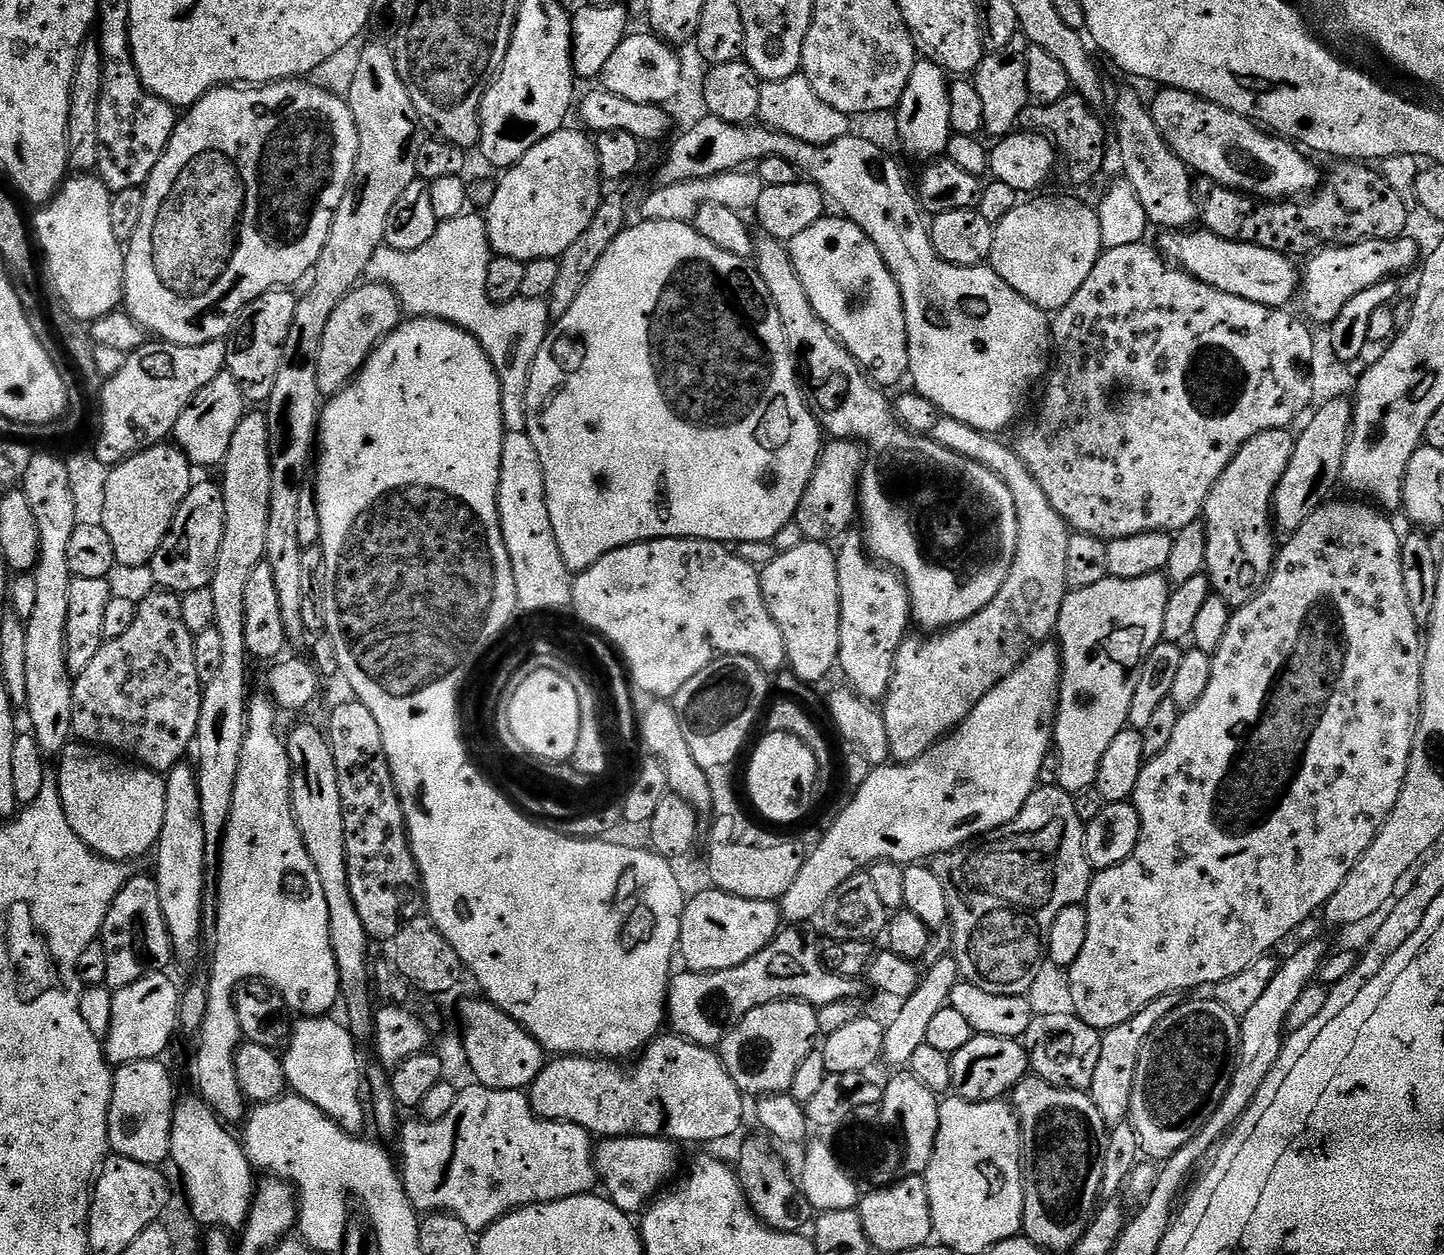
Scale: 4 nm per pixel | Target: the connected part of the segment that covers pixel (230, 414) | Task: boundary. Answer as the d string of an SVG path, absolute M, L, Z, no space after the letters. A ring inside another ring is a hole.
M222 371L210 386L206 386L188 404L188 408L178 418L174 433L174 443L176 447L182 449L188 460L197 469L212 468L223 465L226 458L226 450L230 450L230 438L234 438L234 430L238 430L238 422L246 415L246 401L234 374Z

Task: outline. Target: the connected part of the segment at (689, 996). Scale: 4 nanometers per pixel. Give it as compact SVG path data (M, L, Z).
M784 926L776 936L754 958L742 962L738 966L730 966L730 970L717 972L694 972L680 970L671 977L668 986L668 1003L666 1005L666 1020L671 1031L677 1036L685 1036L690 1042L700 1044L704 1048L715 1049L758 1006L766 1006L779 1000L800 1000L803 1004L819 1006L821 1004L839 1004L851 1001L860 992L861 981L856 978L839 976L829 970L824 964L821 945L810 933L804 932L800 926Z

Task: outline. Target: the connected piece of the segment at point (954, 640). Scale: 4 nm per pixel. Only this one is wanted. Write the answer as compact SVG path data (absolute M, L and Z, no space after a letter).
M945 415L937 419L930 435L946 450L994 470L1010 486L1018 520L1018 544L1010 574L1006 574L1002 590L998 590L986 610L954 628L924 638L928 640L909 635L902 642L890 690L882 701L886 734L890 737L892 760L896 762L917 760L926 754L926 750L953 732L1002 678L1045 643L1056 631L1062 602L1070 591L1066 582L1068 523L1050 506L1050 498L1042 494L1042 486L1038 486L1022 458L1018 458L1015 447L1007 448L995 435L979 432L974 426Z

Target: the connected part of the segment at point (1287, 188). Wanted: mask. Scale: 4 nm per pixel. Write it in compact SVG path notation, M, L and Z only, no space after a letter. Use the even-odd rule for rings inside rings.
M1161 87L1157 92L1160 93L1150 100L1150 111L1162 138L1193 173L1201 172L1206 179L1213 180L1213 185L1232 188L1236 192L1245 193L1264 202L1284 202L1289 198L1300 198L1303 197L1300 196L1303 192L1312 194L1321 187L1322 172L1307 160L1309 157L1293 141L1283 139L1271 131L1261 130L1245 116L1234 114L1186 90Z

